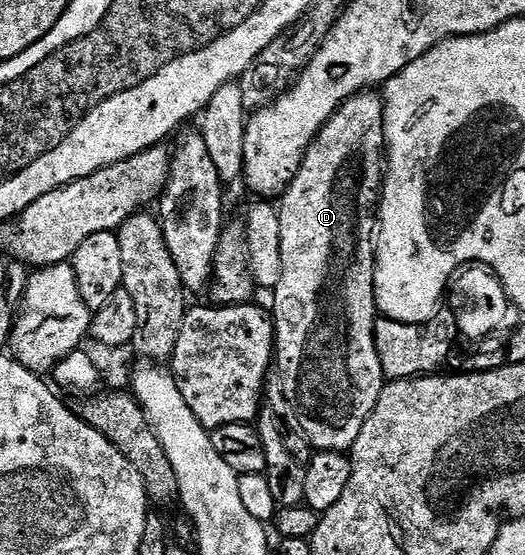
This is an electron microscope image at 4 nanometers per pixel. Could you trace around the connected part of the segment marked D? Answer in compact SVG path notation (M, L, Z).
M365 90L356 93L337 112L324 123L324 129L314 138L304 154L304 161L298 174L292 179L292 184L279 197L278 211L280 214L280 229L282 230L282 278L274 290L276 296L272 300L270 315L276 326L276 351L274 364L280 367L280 376L284 379L284 392L296 403L295 423L306 434L313 449L321 452L347 453L353 442L358 438L366 418L374 410L384 385L382 362L378 358L374 330L378 319L376 306L376 258L374 255L374 233L378 228L378 209L386 175L386 145L384 143L384 101L379 93Z

